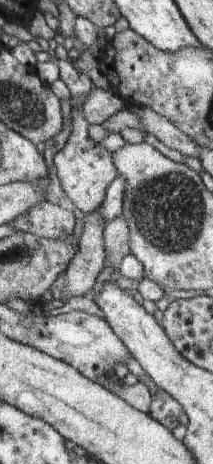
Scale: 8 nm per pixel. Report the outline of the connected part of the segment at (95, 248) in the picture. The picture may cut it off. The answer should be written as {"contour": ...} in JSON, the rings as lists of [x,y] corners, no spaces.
{"contour":[[[96,210],[83,218],[84,229],[77,246],[77,253],[66,270],[65,302],[72,296],[86,296],[96,284],[96,277],[106,266],[103,230],[105,224]]]}

